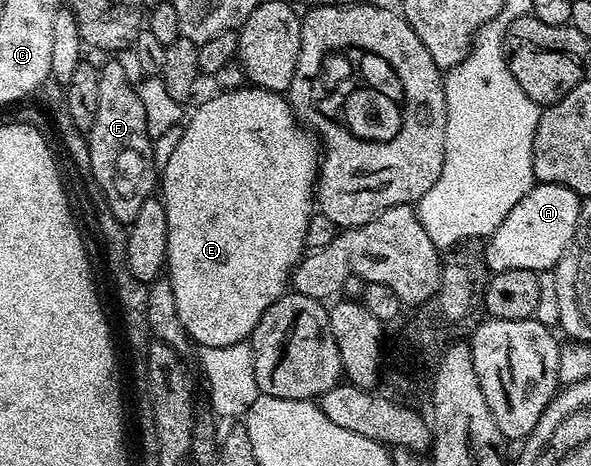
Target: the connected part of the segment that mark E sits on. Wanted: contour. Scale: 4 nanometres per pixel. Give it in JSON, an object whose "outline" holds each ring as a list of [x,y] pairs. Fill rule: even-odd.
{"outline":[[[241,87],[230,91],[220,91],[217,97],[204,101],[187,118],[178,145],[170,156],[170,161],[162,168],[162,200],[168,224],[168,260],[166,276],[174,287],[174,303],[178,303],[178,319],[182,319],[189,338],[197,346],[226,347],[227,344],[247,342],[256,329],[260,316],[272,306],[289,288],[293,269],[301,257],[305,256],[306,225],[314,212],[314,190],[320,168],[321,150],[315,136],[298,120],[284,93],[269,89]]]}

